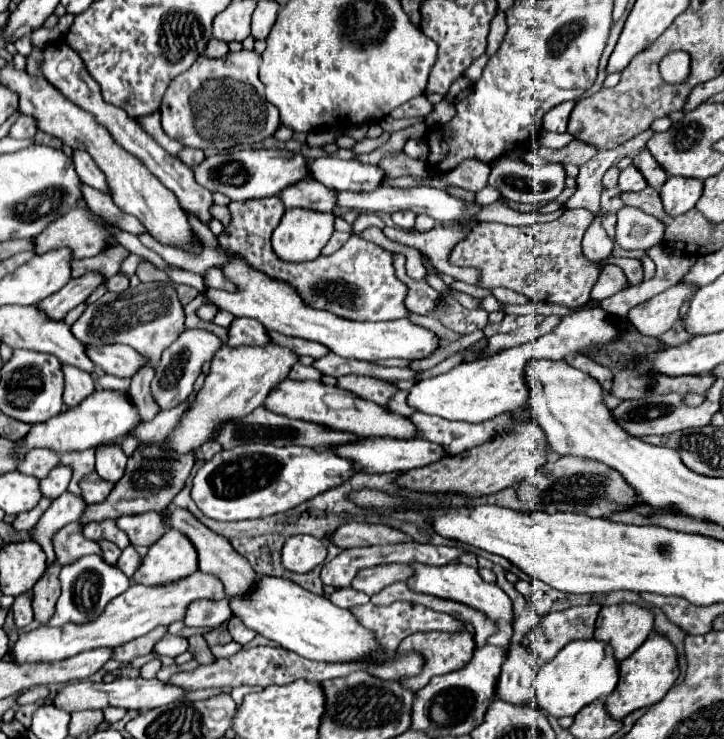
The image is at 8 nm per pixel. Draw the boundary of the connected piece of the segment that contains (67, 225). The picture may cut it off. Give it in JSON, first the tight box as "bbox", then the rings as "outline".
{"bbox":[32,209,112,259],"outline":[[[72,209],[68,215],[54,219],[44,231],[40,231],[40,235],[32,239],[36,243],[36,253],[40,255],[68,247],[72,251],[72,259],[98,255],[100,249],[106,247],[106,239],[110,239],[112,235],[102,229],[92,217],[100,219],[88,209]]]}

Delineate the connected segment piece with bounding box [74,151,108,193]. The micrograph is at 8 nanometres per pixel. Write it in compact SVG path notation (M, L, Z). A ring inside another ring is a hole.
M74 151L74 165L76 165L76 173L78 173L78 177L82 179L84 185L88 185L92 189L98 189L102 193L108 193L104 173L96 167L92 157L86 155L86 151Z

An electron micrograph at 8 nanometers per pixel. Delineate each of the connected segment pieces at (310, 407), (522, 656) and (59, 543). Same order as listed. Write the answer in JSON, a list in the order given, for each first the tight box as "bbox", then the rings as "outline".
[{"bbox":[264,379,416,439],"outline":[[[284,379],[272,389],[268,399],[264,401],[264,407],[268,407],[268,411],[276,411],[276,413],[288,415],[292,419],[304,419],[310,423],[320,423],[320,425],[332,427],[336,431],[354,433],[358,437],[412,439],[416,435],[416,425],[408,417],[392,413],[392,411],[388,411],[388,409],[384,409],[372,401],[356,399],[356,395],[352,395],[340,387],[324,385],[318,381]]]},{"bbox":[498,645,540,707],"outline":[[[522,645],[508,647],[508,659],[502,665],[502,675],[498,679],[498,699],[506,699],[512,705],[536,707],[532,681],[540,669],[540,661],[534,653]]]},{"bbox":[54,523,102,565],"outline":[[[70,523],[54,535],[54,551],[56,551],[56,559],[60,565],[74,563],[76,559],[80,559],[84,555],[100,555],[102,557],[100,545],[82,537],[80,523]]]}]

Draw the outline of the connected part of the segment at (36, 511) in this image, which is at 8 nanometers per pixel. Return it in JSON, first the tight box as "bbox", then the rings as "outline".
{"bbox":[12,499,52,531],"outline":[[[40,499],[40,503],[38,503],[32,511],[20,513],[20,515],[14,519],[12,527],[14,527],[16,531],[30,531],[30,529],[36,525],[36,521],[42,517],[42,513],[48,509],[50,503],[52,503],[52,501],[48,501],[48,499]]]}

